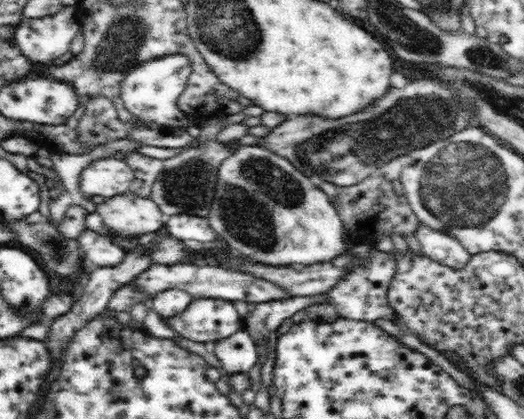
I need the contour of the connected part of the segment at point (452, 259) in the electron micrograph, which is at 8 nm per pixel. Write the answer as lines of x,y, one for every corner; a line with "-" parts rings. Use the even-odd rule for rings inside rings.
419,222
415,236
426,256
439,264
446,264
449,268
462,268
471,256
455,237
433,230
422,222

